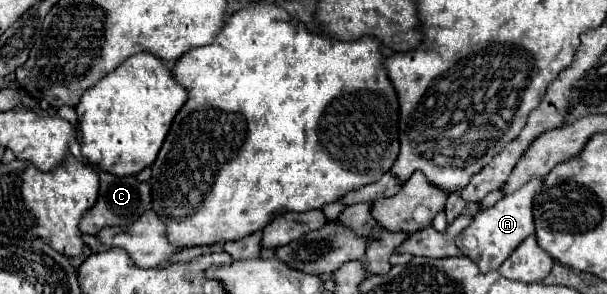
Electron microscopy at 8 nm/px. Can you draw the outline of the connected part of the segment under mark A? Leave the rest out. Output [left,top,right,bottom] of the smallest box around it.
[456,178,544,270]

